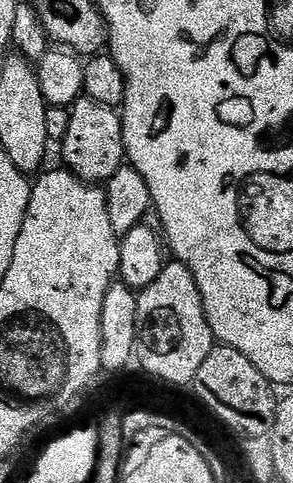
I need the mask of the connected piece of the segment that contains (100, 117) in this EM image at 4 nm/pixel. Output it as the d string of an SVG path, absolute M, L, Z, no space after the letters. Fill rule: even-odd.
M77 100L70 108L68 134L64 134L60 148L63 160L61 163L75 176L89 184L105 185L112 178L112 174L116 174L116 170L120 170L127 163L121 115L115 109L95 100Z

